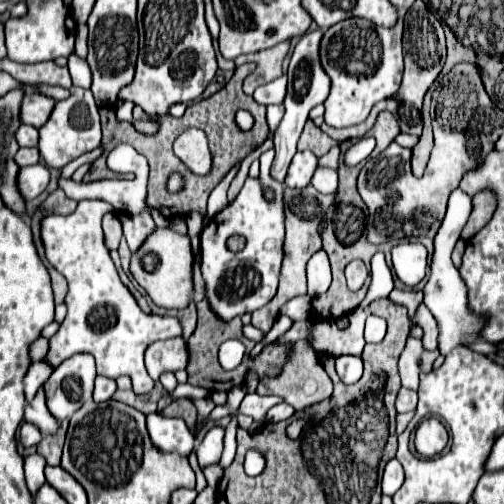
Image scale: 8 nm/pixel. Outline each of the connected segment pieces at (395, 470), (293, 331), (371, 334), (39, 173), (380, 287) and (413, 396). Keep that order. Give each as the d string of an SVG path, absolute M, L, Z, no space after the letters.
M391 459L385 467L385 473L383 473L383 479L381 479L381 489L383 489L383 495L393 495L397 493L397 489L403 485L405 481L405 471L403 471L403 465L397 461L397 459Z
M297 321L291 325L291 329L281 335L275 343L293 343L297 339L307 339L309 337L309 329L311 329L311 323L309 321Z
M369 315L365 322L364 337L367 343L379 343L385 337L385 321L377 315Z
M37 163L37 165L31 165L31 167L21 167L19 185L21 185L23 197L27 201L31 201L37 195L41 195L47 189L49 179L51 179L51 171L43 163Z
M377 253L371 259L371 287L369 287L369 293L359 306L365 309L371 301L389 297L391 289L393 289L393 277L391 277L389 267L385 265L385 255Z
M401 389L399 391L399 397L397 397L397 411L399 413L407 413L407 411L413 411L417 407L417 391L411 391L411 389Z

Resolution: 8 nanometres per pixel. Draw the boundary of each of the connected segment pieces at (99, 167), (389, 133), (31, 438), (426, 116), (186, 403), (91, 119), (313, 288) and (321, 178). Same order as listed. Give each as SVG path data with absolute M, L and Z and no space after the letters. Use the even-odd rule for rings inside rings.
M107 155L99 157L99 159L93 163L91 171L89 171L89 173L83 177L83 181L85 181L85 183L97 181L97 179L119 179L119 177L133 179L133 175L119 175L119 173L113 173L113 171L109 171L109 169L107 169L107 165L105 165L105 159L107 159Z
M382 111L376 119L375 127L367 133L371 137L375 137L375 141L377 141L377 147L373 149L373 153L369 155L369 159L377 157L383 149L387 149L387 145L391 145L399 133L401 133L399 121L395 121L393 115L388 111Z
M29 423L21 425L21 445L23 447L37 445L41 439L43 439L43 435L41 435L41 431L35 425L29 425Z
M434 87L429 89L425 95L421 109L423 112L423 127L425 127L425 131L423 131L419 143L413 147L413 161L411 161L411 163L413 163L413 173L415 173L417 177L421 177L421 175L425 173L425 167L427 167L427 161L429 161L429 153L431 153L431 149L433 149L433 129L430 115L431 93L433 89Z
M175 399L165 411L163 415L173 415L173 417L181 417L185 423L195 423L197 421L197 411L191 399Z
M71 89L71 97L65 101L57 101L53 109L53 117L41 127L39 131L39 151L41 159L49 169L61 169L69 161L77 159L79 155L93 151L101 145L101 117L99 117L99 105L93 99L93 93L87 89ZM75 107L77 107L77 125L75 125Z
M317 251L307 265L307 285L309 297L323 295L331 285L331 265L325 251Z
M319 167L311 185L319 191L319 193L333 193L337 189L337 171L335 169L327 169L327 167Z

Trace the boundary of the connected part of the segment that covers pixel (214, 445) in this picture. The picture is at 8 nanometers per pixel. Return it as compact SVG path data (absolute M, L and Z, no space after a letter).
M211 427L205 435L205 439L197 447L197 457L199 457L199 467L209 467L219 463L221 453L223 453L223 437L225 429L223 427Z

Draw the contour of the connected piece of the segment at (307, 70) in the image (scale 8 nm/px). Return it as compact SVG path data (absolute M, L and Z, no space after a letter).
M315 29L315 31L309 31L305 33L299 43L295 45L295 51L291 55L291 63L289 63L289 69L287 69L287 77L289 77L289 85L287 85L287 97L285 97L285 117L283 121L279 123L279 129L275 133L275 163L273 163L273 177L277 177L279 181L285 179L285 173L287 173L287 167L293 159L293 155L297 153L297 139L303 131L303 125L307 121L307 115L309 111L323 103L327 97L329 97L329 91L331 91L331 79L329 75L325 73L323 65L321 65L321 57L319 57L319 49L321 49L321 39L323 39L323 31L321 29Z

